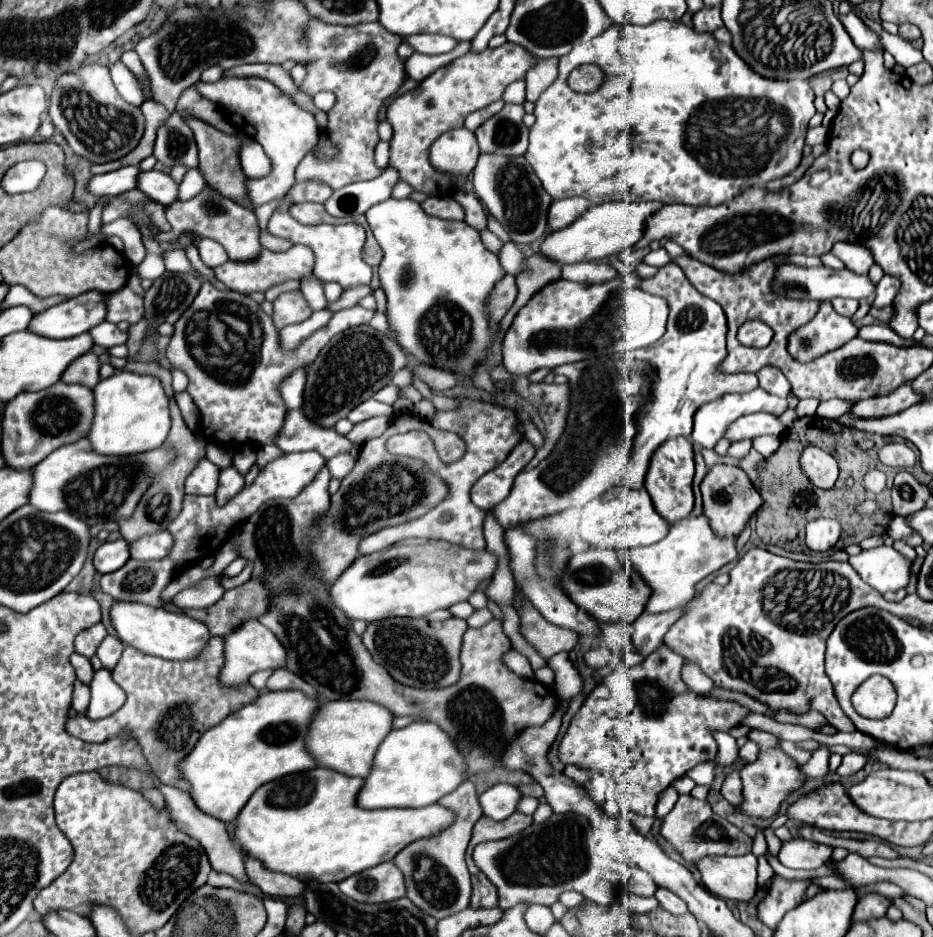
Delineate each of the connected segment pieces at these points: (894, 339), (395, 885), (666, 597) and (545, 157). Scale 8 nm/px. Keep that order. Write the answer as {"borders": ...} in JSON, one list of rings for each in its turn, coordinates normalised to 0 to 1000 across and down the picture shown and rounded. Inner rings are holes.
{"borders":[[[[943,346],[943,348],[926,348],[920,354],[922,361],[932,363],[932,365],[952,365],[952,367],[960,367],[960,369],[977,369],[982,367],[980,363],[967,363],[954,348]]],[[[412,920],[386,933],[379,933],[362,941],[362,948],[373,958],[390,965],[412,965],[416,961],[435,956],[433,935],[429,935],[429,926],[424,926],[420,920]]],[[[750,549],[722,557],[716,572],[707,576],[707,581],[699,581],[695,585],[677,585],[671,589],[671,593],[701,630],[692,651],[714,653],[718,649],[735,645],[744,636],[744,625],[759,613],[772,608],[776,602],[789,598],[791,589],[789,589],[789,574],[767,572],[767,568],[759,559],[759,553]]],[[[701,21],[695,28],[662,28],[658,26],[630,47],[620,47],[613,51],[611,58],[600,62],[600,81],[598,85],[574,107],[572,124],[574,130],[568,137],[568,156],[562,164],[568,177],[572,179],[574,188],[579,190],[583,203],[594,211],[613,211],[613,209],[626,209],[635,218],[641,218],[643,213],[671,213],[671,216],[688,216],[688,213],[703,213],[710,218],[737,218],[737,220],[770,220],[778,213],[785,213],[795,203],[821,196],[830,190],[847,186],[860,171],[860,158],[862,147],[866,139],[866,128],[870,122],[875,122],[872,115],[872,98],[864,85],[847,85],[847,88],[834,88],[834,85],[821,85],[815,79],[806,77],[802,68],[787,55],[782,47],[770,47],[763,36],[748,36],[742,30],[729,26],[729,21]],[[625,68],[639,68],[647,77],[647,88],[639,98],[622,100],[615,98],[609,92],[609,75],[615,75],[617,70]],[[662,143],[680,143],[677,156],[665,158],[662,154],[656,154],[656,149],[662,149]]]]}

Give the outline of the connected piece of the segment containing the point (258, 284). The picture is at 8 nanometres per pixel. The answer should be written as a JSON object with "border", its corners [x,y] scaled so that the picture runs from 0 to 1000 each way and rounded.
{"border":[[[314,261],[313,265],[309,265],[307,269],[302,270],[281,267],[279,275],[270,277],[270,280],[249,280],[249,277],[244,277],[242,282],[229,286],[229,292],[244,309],[251,309],[251,312],[257,312],[257,314],[270,314],[270,312],[281,312],[283,314],[287,307],[292,307],[296,303],[302,303],[302,301],[309,301],[309,299],[319,299],[319,301],[330,299],[334,295],[334,286],[337,286],[334,267],[326,261]]]}

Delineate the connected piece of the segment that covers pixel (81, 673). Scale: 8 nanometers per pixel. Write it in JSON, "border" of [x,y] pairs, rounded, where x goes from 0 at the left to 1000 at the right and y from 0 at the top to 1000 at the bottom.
{"border":[[[77,698],[75,700],[75,709],[81,713],[81,721],[88,730],[96,730],[99,728],[99,721],[101,721],[101,715],[99,715],[99,709],[92,700],[86,700],[86,698]]]}

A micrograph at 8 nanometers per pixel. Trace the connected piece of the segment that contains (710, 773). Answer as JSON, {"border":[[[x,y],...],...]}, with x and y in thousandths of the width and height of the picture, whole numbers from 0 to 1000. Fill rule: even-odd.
{"border":[[[755,813],[755,815],[748,815],[746,820],[742,820],[742,822],[737,824],[737,828],[740,828],[746,837],[759,839],[759,837],[765,832],[765,820],[767,820],[765,813]]]}

